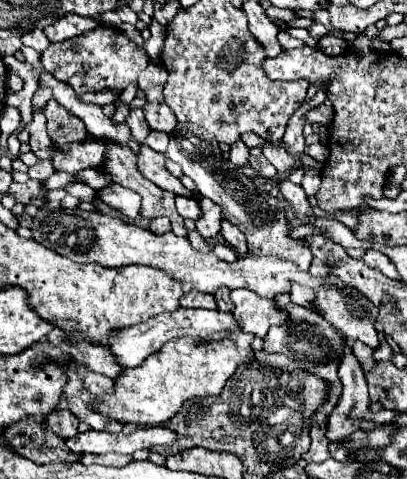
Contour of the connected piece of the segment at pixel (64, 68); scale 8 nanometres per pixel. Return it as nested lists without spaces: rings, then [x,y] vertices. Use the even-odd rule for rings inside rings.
[[[99,25],[91,33],[85,33],[61,43],[51,43],[43,51],[41,63],[51,75],[71,85],[75,93],[81,95],[85,91],[105,91],[105,89],[125,91],[127,85],[137,87],[137,77],[149,65],[149,55],[145,53],[143,47],[137,47],[119,29]]]

